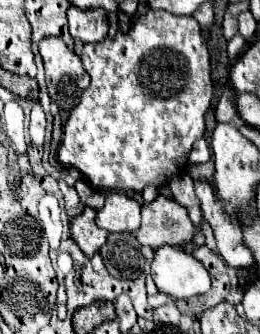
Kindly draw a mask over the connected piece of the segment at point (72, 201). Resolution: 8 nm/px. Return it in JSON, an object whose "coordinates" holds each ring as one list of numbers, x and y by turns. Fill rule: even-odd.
{"coordinates":[[60,180,58,184,60,184,60,192,62,192,62,196,64,196,64,208,66,208,66,216,68,216,68,218,74,218,74,216,82,214,84,204,82,204,82,200,80,200,78,192,74,190,74,186,68,186,64,180]]}

